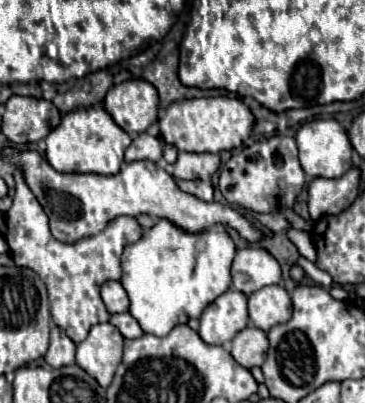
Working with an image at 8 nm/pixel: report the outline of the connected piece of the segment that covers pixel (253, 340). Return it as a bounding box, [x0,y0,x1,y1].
[230,325,268,369]

